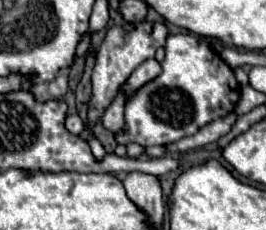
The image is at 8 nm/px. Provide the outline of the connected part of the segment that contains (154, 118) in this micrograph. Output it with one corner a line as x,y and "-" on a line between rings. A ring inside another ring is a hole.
192,33
168,35
166,57
162,61
162,73
138,89
126,103
126,131
116,133
116,141
150,145
170,145
182,137
194,135
200,127
220,117
220,95
222,95
222,117
234,111
240,99
240,83
234,77
230,65
210,47
206,37

